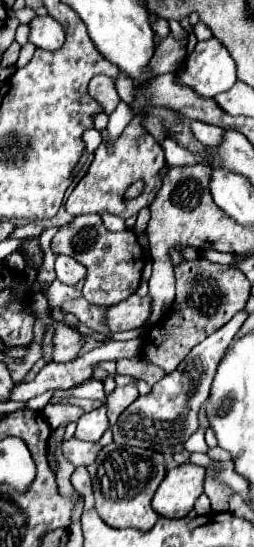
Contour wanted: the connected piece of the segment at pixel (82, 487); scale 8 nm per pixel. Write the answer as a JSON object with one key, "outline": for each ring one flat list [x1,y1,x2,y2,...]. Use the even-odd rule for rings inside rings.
{"outline":[[83,466,77,468,77,470,73,472,73,476,71,476,71,484,73,484,75,490,85,498,84,511,82,512,82,514,85,514,85,512,88,512,95,504,93,490,91,490,89,472,87,472]]}

